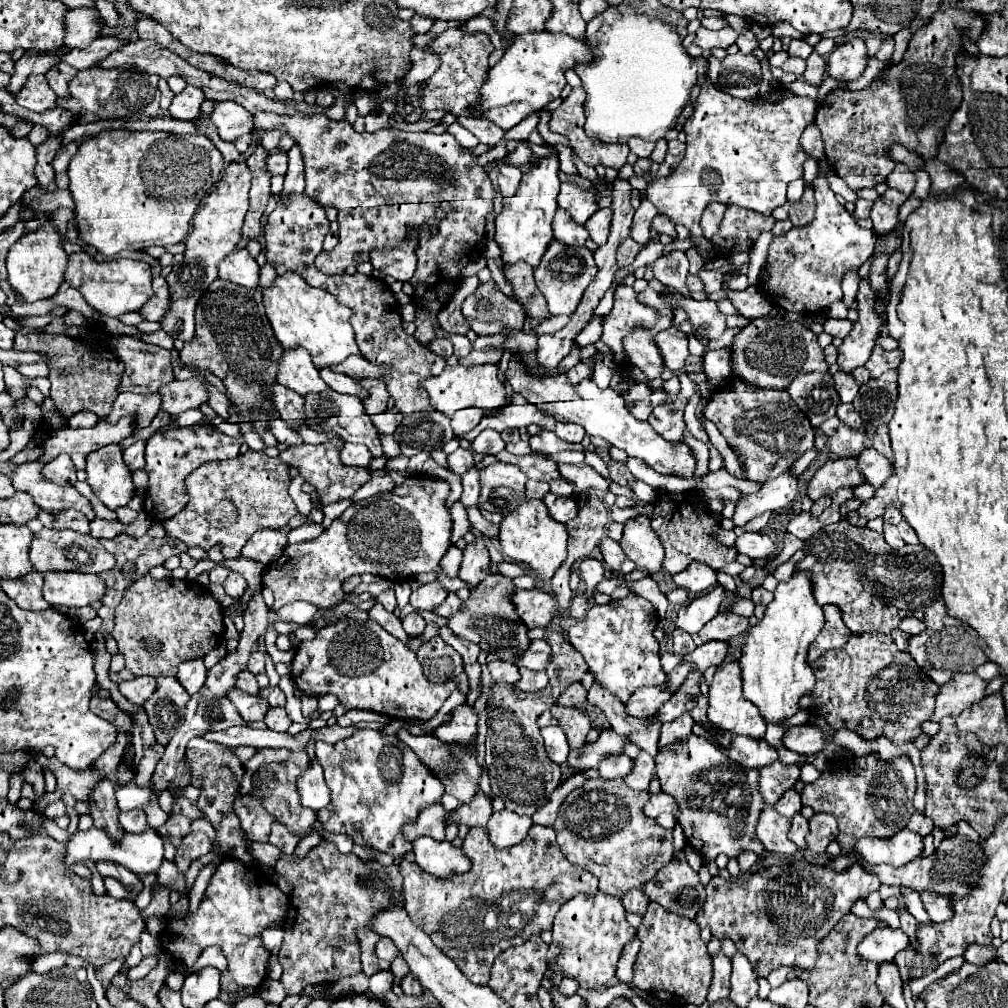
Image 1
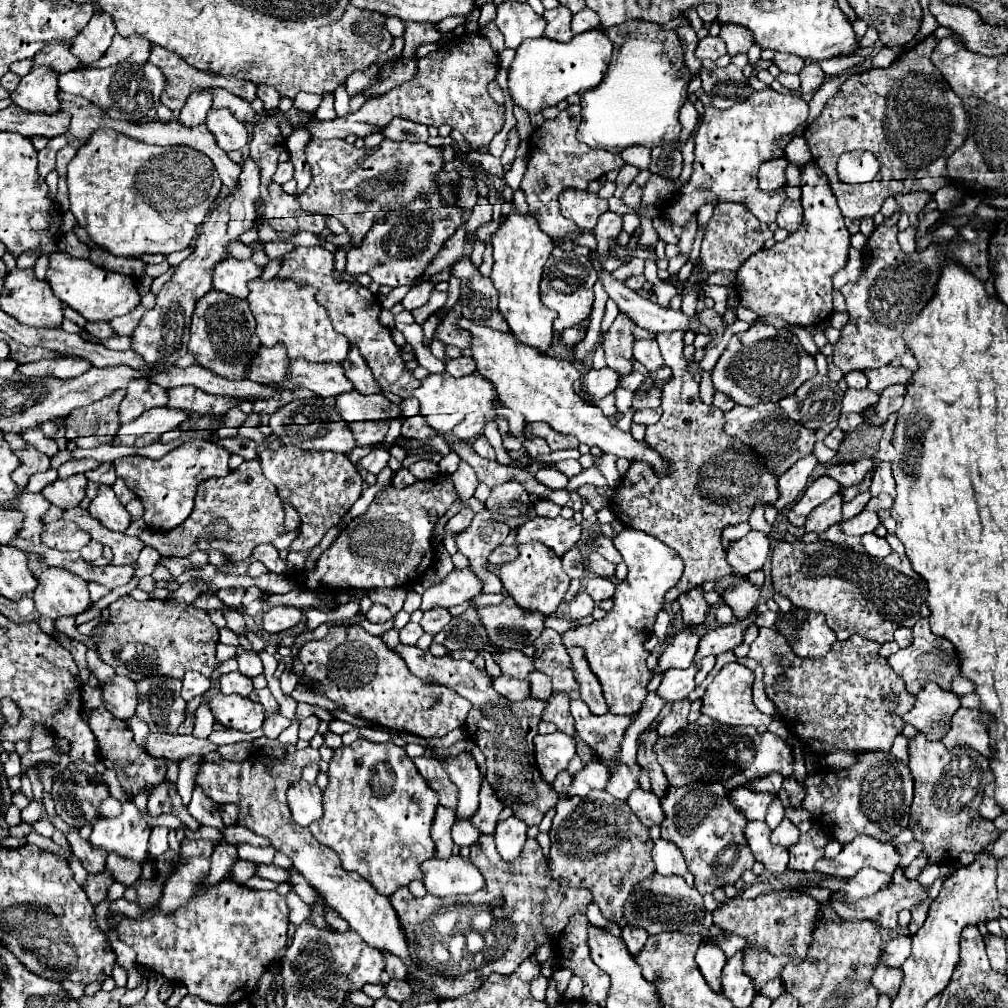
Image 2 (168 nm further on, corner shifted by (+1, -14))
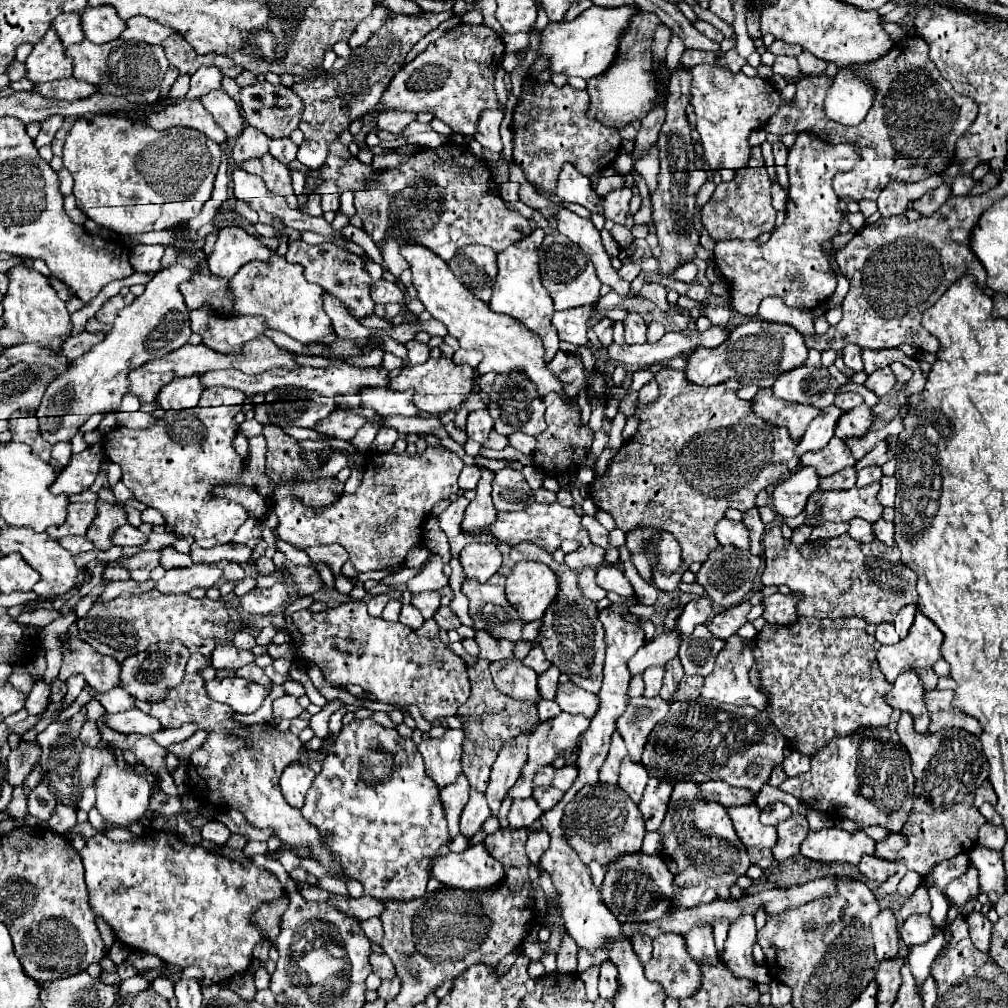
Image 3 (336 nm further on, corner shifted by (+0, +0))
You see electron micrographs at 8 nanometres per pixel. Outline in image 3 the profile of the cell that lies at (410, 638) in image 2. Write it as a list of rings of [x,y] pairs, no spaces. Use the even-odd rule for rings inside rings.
[[[404,603],[402,613],[400,613],[400,623],[410,629],[418,629],[424,623],[424,617],[420,615],[420,611],[416,607],[412,607],[410,603]]]

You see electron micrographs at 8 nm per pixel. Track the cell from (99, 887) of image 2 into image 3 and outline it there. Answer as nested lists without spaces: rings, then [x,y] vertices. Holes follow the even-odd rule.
[[[150,831],[136,843],[114,843],[106,835],[94,835],[80,851],[86,869],[88,899],[94,913],[102,915],[114,935],[130,949],[158,955],[164,963],[196,965],[202,969],[202,987],[218,985],[250,967],[254,947],[264,939],[252,923],[254,909],[284,895],[280,881],[256,865],[240,865],[228,857],[208,853],[200,845],[188,845],[174,833]]]

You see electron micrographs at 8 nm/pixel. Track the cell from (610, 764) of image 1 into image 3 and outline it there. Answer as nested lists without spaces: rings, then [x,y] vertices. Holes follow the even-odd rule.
[[[566,765],[562,769],[556,769],[556,777],[554,777],[552,785],[556,785],[556,789],[560,789],[560,791],[568,791],[574,783],[574,777],[578,777],[576,765]]]

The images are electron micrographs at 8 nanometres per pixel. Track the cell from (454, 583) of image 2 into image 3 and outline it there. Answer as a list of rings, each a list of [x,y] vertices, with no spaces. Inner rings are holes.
[[[472,543],[460,551],[460,565],[466,579],[476,579],[486,583],[502,565],[502,555],[494,545]]]

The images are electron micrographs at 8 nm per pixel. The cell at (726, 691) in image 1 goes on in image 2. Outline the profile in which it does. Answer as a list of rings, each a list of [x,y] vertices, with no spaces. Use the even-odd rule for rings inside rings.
[[[729,663],[725,665],[717,677],[713,679],[713,683],[707,687],[705,691],[705,701],[701,701],[701,713],[721,721],[721,723],[729,723],[729,725],[753,725],[757,727],[757,731],[767,731],[771,719],[780,717],[776,715],[767,715],[761,713],[753,699],[751,699],[751,683],[753,683],[753,671],[747,669],[745,665],[739,663]]]

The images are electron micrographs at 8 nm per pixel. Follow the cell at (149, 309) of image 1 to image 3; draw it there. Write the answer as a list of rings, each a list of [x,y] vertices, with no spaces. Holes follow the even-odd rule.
[[[130,293],[128,297],[116,295],[116,297],[108,299],[108,301],[102,305],[102,309],[96,313],[96,319],[98,319],[98,321],[102,321],[102,323],[113,324],[116,319],[116,315],[118,315],[118,311],[120,311],[126,303],[132,303],[132,299],[134,299],[134,295],[132,295],[132,293]]]

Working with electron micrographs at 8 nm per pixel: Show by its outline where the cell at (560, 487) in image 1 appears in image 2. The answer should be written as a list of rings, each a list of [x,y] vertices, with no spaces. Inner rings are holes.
[[[547,499],[547,501],[537,501],[535,503],[535,511],[537,511],[537,515],[543,515],[543,517],[557,517],[561,507]]]

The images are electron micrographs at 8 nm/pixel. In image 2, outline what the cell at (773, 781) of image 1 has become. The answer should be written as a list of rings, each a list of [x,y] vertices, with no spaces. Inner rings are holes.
[[[735,789],[729,793],[729,799],[733,807],[747,819],[747,821],[763,821],[765,819],[765,809],[769,803],[775,799],[775,795],[769,793],[755,793],[749,789]]]

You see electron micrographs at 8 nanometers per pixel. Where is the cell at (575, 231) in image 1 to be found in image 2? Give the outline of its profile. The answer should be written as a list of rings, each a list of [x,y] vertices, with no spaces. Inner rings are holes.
[[[569,105],[567,109],[559,111],[559,115],[553,121],[545,121],[541,127],[537,127],[529,137],[529,161],[527,171],[521,181],[521,191],[525,193],[525,199],[529,203],[529,213],[539,219],[541,231],[545,231],[551,239],[561,239],[559,245],[565,251],[573,251],[573,241],[569,239],[569,233],[577,233],[573,221],[561,217],[559,213],[559,193],[565,188],[587,190],[589,183],[605,175],[607,171],[619,171],[623,167],[623,159],[619,153],[611,151],[597,151],[587,147],[585,143],[579,143],[575,139],[581,115],[579,105]]]

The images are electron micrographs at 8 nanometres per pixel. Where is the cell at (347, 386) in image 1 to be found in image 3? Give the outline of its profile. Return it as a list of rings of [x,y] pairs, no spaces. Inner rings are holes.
[[[388,387],[382,389],[362,389],[358,393],[362,397],[362,407],[364,409],[374,409],[380,417],[390,417],[390,415],[418,415],[418,409],[406,391],[392,391]]]

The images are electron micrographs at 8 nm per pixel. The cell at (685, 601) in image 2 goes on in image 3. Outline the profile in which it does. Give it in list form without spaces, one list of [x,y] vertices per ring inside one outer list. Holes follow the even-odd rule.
[[[708,595],[694,597],[692,601],[688,601],[682,607],[682,613],[678,617],[678,631],[680,631],[680,635],[686,637],[686,635],[690,635],[694,631],[696,625],[706,623],[708,617],[710,617],[710,611],[712,611],[712,601],[710,601]]]

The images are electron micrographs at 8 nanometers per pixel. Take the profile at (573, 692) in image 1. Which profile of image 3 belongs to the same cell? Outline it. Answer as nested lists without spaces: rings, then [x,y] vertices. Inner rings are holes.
[[[572,681],[560,683],[556,703],[560,705],[562,711],[572,713],[572,715],[580,713],[580,715],[584,715],[588,719],[592,719],[594,713],[598,711],[598,695],[584,691],[582,687],[574,685]]]

